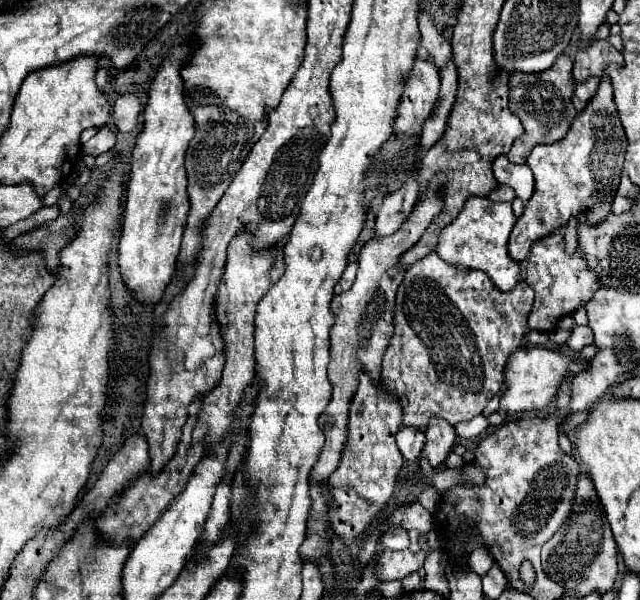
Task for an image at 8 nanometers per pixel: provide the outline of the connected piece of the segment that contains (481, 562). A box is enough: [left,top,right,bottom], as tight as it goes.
[469,547,493,575]

